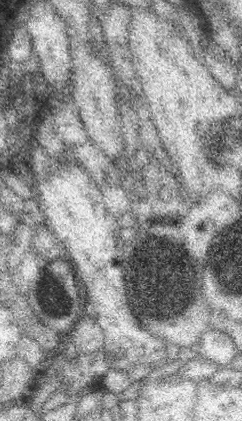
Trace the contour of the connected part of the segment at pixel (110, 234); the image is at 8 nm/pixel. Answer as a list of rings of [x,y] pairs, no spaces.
[[[52,160],[49,169],[42,178],[37,178],[35,194],[41,210],[43,225],[55,231],[59,241],[71,253],[72,268],[79,285],[83,288],[86,304],[93,313],[96,323],[101,326],[105,346],[103,353],[78,353],[77,364],[69,364],[60,342],[48,342],[47,359],[44,371],[39,376],[28,394],[49,380],[51,374],[63,375],[63,386],[60,391],[67,391],[73,400],[82,395],[93,393],[102,385],[105,375],[112,370],[123,372],[123,369],[135,363],[163,363],[163,343],[143,331],[135,317],[131,315],[127,303],[125,269],[123,268],[123,247],[121,237],[122,225],[113,214],[108,213],[103,202],[102,183],[94,179],[89,170],[77,160]]]

